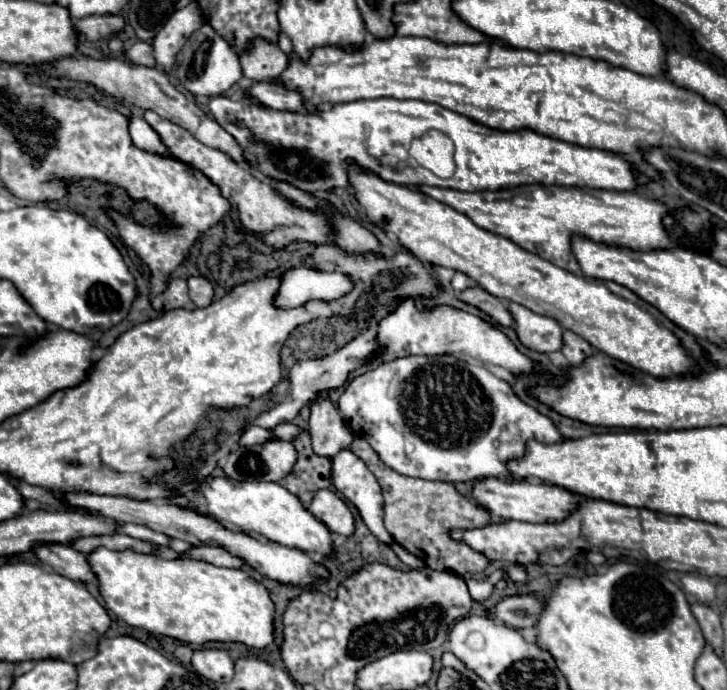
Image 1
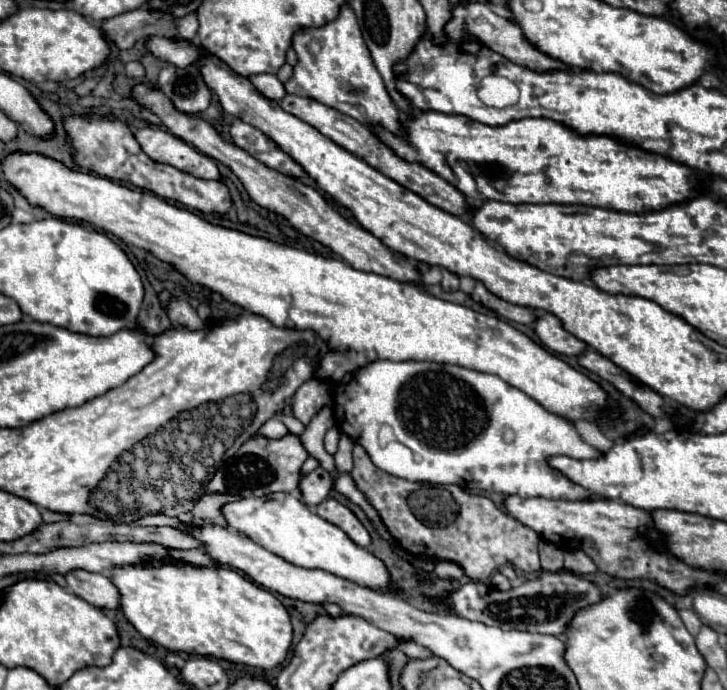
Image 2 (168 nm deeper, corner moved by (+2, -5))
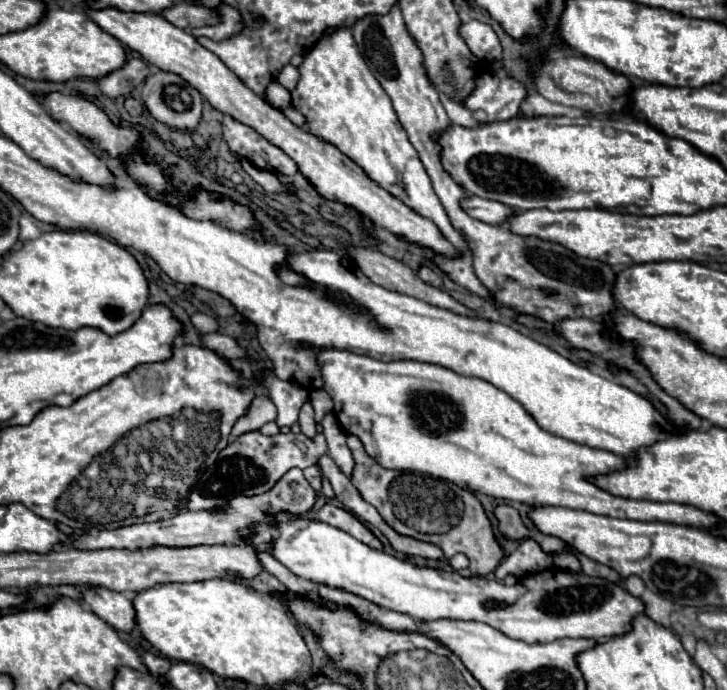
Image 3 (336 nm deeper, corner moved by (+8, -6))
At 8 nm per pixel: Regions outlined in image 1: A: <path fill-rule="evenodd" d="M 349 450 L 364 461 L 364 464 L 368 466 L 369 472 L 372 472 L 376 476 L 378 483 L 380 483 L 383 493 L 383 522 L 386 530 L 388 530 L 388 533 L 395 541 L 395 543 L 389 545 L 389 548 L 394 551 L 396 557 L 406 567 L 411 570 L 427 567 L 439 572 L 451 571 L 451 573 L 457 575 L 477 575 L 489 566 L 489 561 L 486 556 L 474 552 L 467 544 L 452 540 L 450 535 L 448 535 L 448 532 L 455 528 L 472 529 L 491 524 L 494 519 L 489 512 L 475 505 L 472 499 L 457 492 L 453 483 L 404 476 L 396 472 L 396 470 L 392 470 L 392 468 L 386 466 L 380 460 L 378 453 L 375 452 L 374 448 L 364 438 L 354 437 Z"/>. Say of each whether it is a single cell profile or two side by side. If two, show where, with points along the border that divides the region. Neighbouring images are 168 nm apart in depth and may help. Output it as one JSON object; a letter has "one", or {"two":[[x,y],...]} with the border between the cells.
{"A":{"two":[[395,543],[399,543],[413,553],[426,566]]}}

